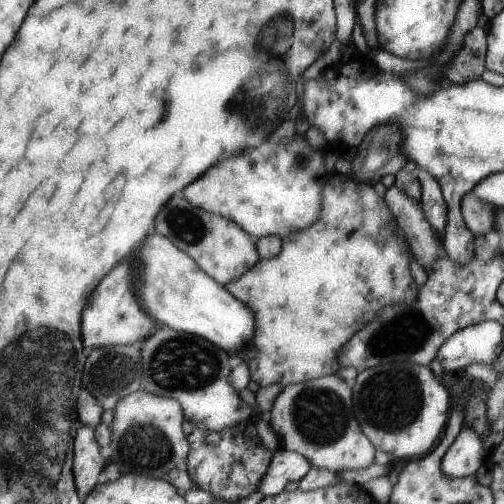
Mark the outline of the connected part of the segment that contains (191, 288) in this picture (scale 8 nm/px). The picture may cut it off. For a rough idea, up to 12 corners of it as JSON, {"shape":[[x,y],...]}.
{"shape":[[168,237],[138,250],[159,326],[240,352],[254,312]]}

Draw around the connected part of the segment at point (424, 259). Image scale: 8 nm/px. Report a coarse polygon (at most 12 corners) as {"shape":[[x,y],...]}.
{"shape":[[394,185],[381,190],[423,268],[444,256],[421,201]]}

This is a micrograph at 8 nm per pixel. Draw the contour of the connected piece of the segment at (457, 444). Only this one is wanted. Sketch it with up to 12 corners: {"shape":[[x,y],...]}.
{"shape":[[463,427],[443,456],[442,472],[474,475],[488,460],[483,438]]}

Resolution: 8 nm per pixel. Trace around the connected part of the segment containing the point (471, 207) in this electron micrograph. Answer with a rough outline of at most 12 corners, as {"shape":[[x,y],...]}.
{"shape":[[468,191],[461,211],[477,237],[495,225],[495,208]]}

